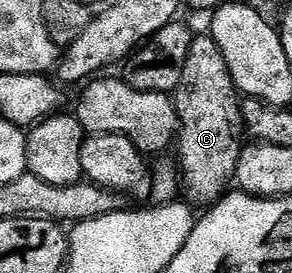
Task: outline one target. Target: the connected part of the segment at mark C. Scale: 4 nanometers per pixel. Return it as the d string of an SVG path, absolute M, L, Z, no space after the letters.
M195 35L188 50L188 62L184 62L184 74L180 74L180 86L174 89L172 99L180 125L176 149L184 200L195 209L209 210L231 191L244 147L242 136L247 135L239 90L232 82L232 74L228 74L228 62L224 62L224 54L220 54L213 36Z

